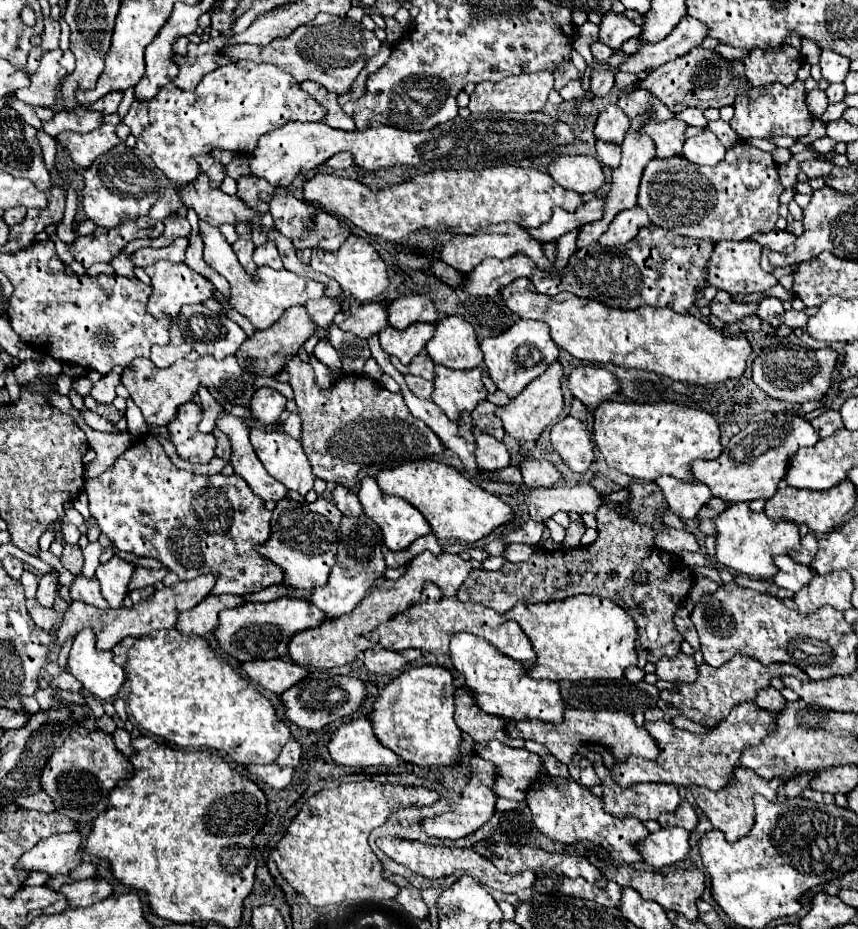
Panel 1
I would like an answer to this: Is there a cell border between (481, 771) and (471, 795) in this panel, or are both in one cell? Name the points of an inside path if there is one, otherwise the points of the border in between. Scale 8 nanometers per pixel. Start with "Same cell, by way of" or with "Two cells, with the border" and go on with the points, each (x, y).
Same cell, by way of (475, 783)

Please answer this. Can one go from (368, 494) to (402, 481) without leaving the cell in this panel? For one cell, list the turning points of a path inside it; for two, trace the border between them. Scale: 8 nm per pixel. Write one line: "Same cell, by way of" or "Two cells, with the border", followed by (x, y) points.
Two cells, with the border (375, 477), (380, 490), (384, 494), (404, 498), (414, 508), (417, 508), (422, 513), (422, 516), (426, 518), (428, 524), (430, 524), (432, 533)

